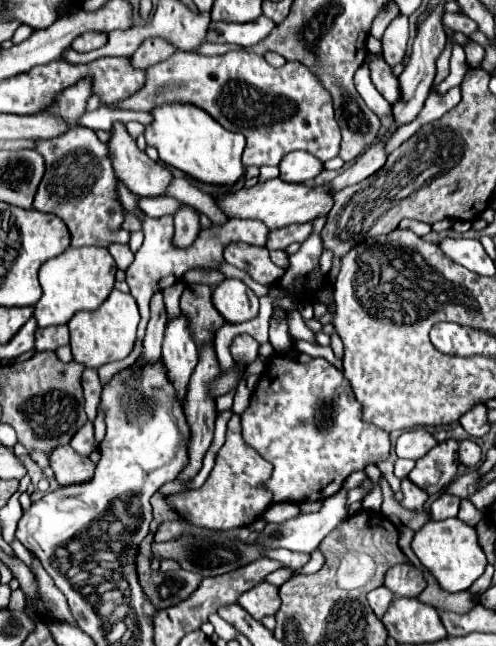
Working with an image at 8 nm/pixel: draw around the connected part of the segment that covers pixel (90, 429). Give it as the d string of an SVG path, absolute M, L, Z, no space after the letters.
M86 422L76 436L72 438L70 446L80 454L80 456L90 456L90 452L94 450L94 426L90 422Z

